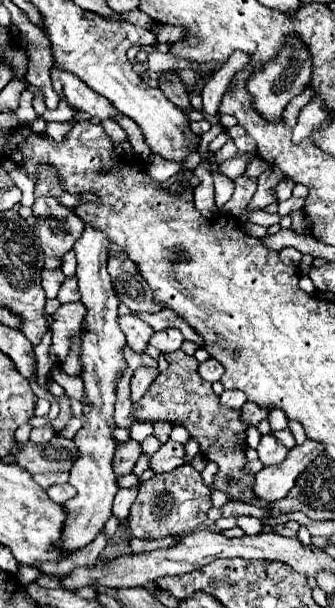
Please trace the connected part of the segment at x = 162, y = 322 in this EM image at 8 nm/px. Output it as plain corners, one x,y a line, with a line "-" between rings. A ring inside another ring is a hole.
163,309
163,311
157,311
157,313
141,313
137,317
143,319
145,323
149,323
153,327
153,331
165,331
169,327
177,327
187,341
193,341
199,347
203,345
203,339
181,317
177,317
171,309

